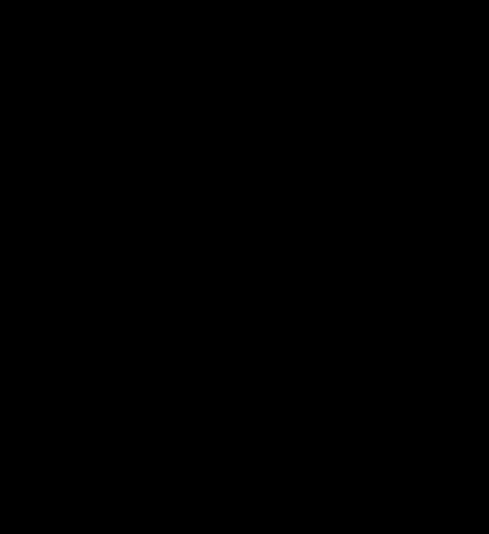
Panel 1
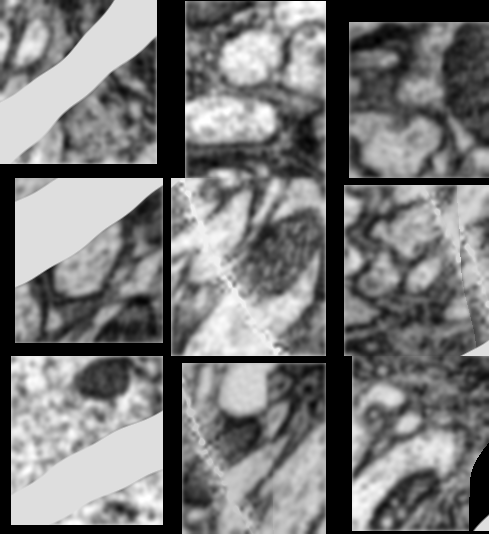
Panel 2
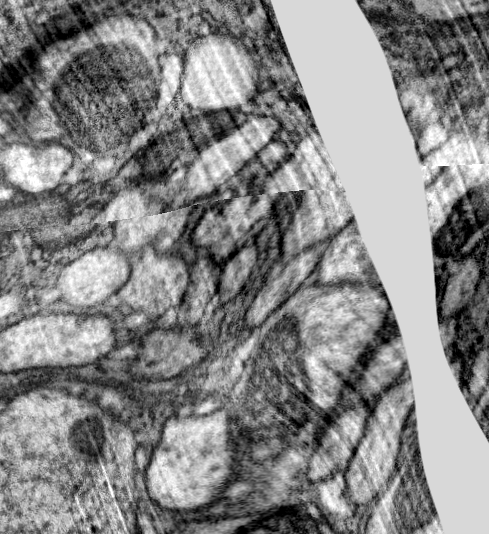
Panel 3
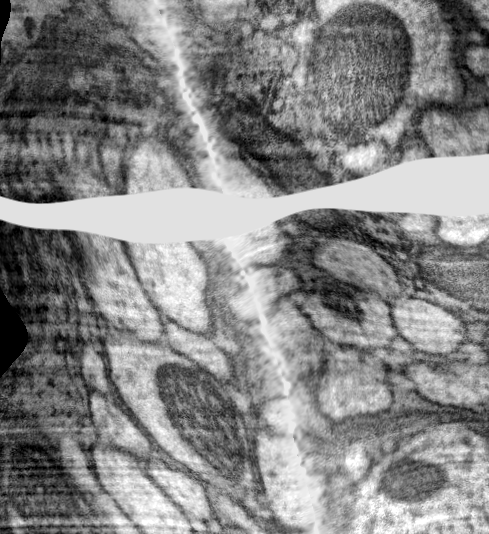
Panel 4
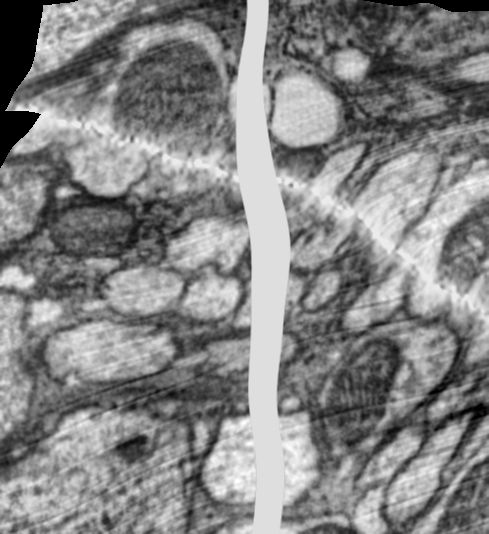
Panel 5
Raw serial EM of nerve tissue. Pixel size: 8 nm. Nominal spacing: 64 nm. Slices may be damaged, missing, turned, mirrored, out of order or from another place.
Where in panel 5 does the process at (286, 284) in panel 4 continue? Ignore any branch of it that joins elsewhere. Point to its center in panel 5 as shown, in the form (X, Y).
(314, 248)

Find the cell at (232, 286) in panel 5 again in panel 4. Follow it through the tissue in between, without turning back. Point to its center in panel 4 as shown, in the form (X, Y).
(355, 317)

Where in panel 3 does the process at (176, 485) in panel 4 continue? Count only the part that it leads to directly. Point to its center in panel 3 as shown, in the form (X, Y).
(335, 452)

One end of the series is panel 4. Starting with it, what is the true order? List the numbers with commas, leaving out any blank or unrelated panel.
4, 2, 3, 5

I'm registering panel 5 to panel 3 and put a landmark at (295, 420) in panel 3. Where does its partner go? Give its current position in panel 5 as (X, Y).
(356, 440)

